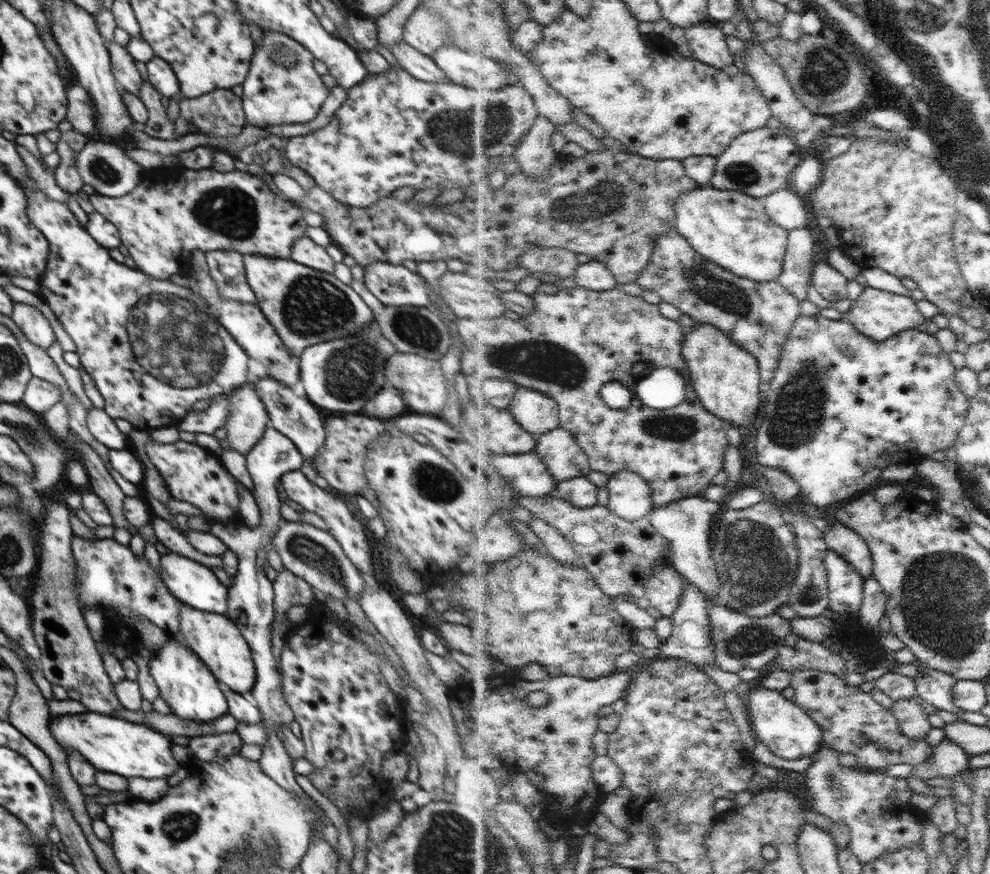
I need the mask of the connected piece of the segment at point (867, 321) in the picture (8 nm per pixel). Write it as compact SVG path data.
M868 285L859 299L853 302L849 316L858 330L882 342L900 335L902 331L917 328L918 301L914 300L912 296L905 296L888 290L878 290Z

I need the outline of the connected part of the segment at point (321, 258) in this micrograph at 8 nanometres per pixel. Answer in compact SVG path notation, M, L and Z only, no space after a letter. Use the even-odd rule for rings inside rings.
M306 236L294 241L290 259L314 270L325 271L326 273L334 272L335 262L326 253L325 247L316 244Z

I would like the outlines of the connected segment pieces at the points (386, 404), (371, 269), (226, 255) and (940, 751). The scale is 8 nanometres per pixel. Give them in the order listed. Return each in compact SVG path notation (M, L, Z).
M387 386L365 403L362 412L368 417L387 420L411 413L411 410L402 398L402 393L392 386Z
M374 261L363 269L363 284L383 305L430 307L431 288L404 265Z
M208 251L205 254L209 276L216 284L219 296L228 301L256 304L254 292L246 283L244 255L234 251Z
M944 737L933 749L932 760L915 769L915 773L920 779L944 778L948 780L956 773L969 768L972 756L958 743Z

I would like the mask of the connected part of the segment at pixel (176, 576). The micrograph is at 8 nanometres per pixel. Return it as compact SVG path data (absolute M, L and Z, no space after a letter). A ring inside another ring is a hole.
M176 553L160 556L161 579L168 590L184 605L205 613L225 615L227 612L228 587L214 575L211 568Z

